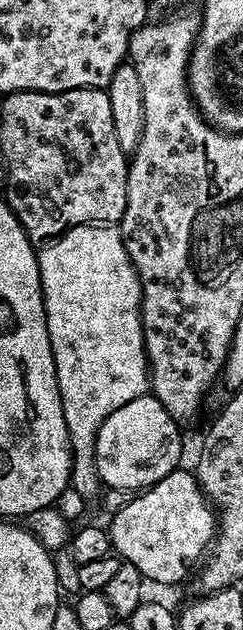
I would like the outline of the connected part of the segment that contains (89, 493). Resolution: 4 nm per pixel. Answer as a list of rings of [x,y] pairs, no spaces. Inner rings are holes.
[[[83,224],[82,226],[69,228],[61,236],[47,241],[39,249],[38,259],[40,262],[42,294],[44,295],[44,309],[46,310],[46,326],[50,334],[50,346],[54,354],[54,366],[58,374],[58,390],[62,398],[62,414],[66,418],[66,430],[68,431],[68,441],[70,442],[70,450],[72,451],[72,479],[70,481],[70,488],[73,493],[76,491],[84,500],[99,501],[102,496],[102,481],[98,474],[98,466],[95,464],[96,435],[98,434],[98,430],[102,426],[102,422],[106,422],[106,418],[110,418],[110,414],[114,414],[114,410],[126,406],[126,402],[130,402],[134,398],[145,395],[150,388],[148,355],[144,349],[144,324],[140,321],[140,275],[136,273],[134,266],[130,262],[130,254],[126,254],[124,237],[121,236],[119,227],[116,226]]]

